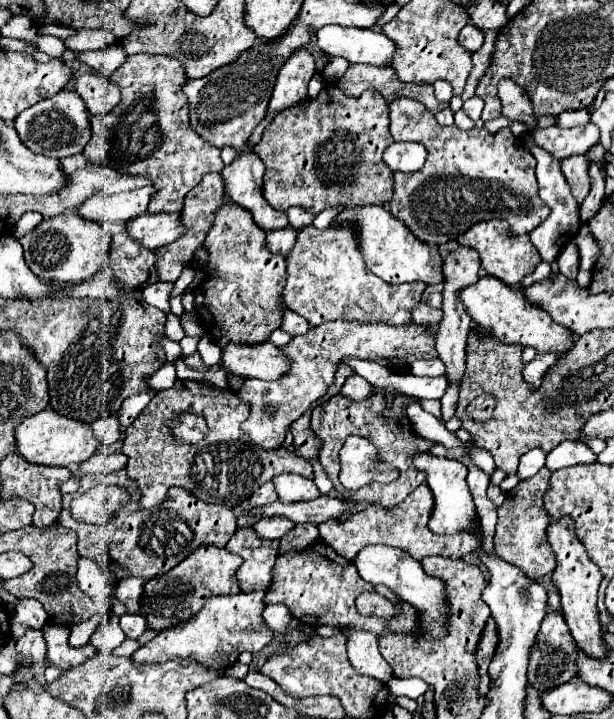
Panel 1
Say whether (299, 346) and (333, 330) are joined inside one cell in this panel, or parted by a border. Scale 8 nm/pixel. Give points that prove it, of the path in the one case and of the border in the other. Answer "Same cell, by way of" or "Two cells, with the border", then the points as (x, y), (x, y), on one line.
Same cell, by way of (320, 333)

